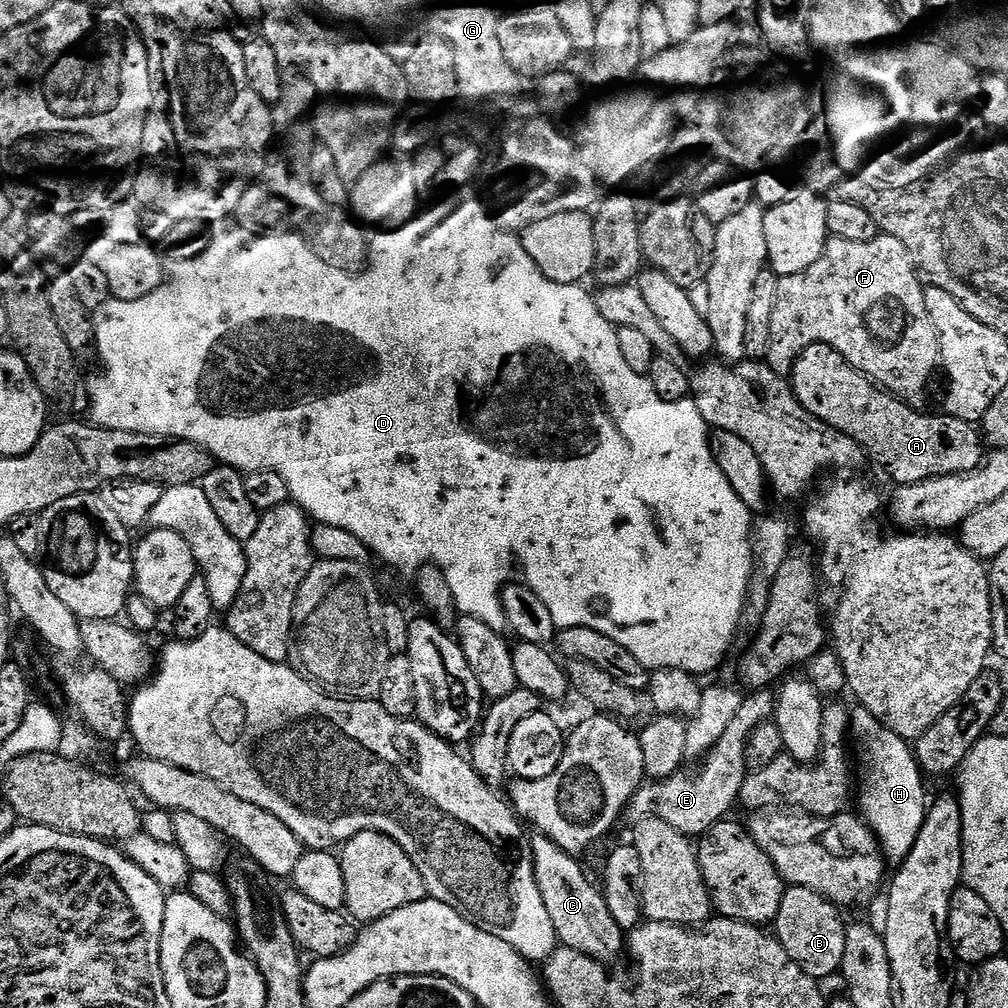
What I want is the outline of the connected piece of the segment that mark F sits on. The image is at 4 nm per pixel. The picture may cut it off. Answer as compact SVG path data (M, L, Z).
M878 234L870 242L846 242L844 238L831 238L828 245L822 250L822 258L810 266L810 270L802 270L802 274L790 274L780 277L778 282L778 299L774 302L774 315L770 318L770 346L766 363L777 376L787 377L796 364L796 359L810 346L815 344L825 344L827 348L832 348L838 354L842 354L844 361L856 371L868 377L873 384L879 386L883 391L890 392L905 404L913 406L919 405L920 399L924 396L924 391L928 388L928 383L932 380L932 375L938 372L940 364L940 347L938 338L934 330L934 322L926 310L926 298L924 297L925 285L916 271L916 264L912 260L912 252L906 250L898 238Z

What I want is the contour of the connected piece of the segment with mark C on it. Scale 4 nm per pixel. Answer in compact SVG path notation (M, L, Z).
M539 834L531 837L532 861L534 862L534 878L538 882L538 890L542 890L542 902L546 902L546 911L550 913L550 922L554 922L554 934L563 947L578 950L578 954L586 954L592 960L609 962L616 960L626 952L625 929L614 922L610 914L610 906L606 906L604 893L599 887L592 885L590 877L584 873L573 853L559 848L550 838Z

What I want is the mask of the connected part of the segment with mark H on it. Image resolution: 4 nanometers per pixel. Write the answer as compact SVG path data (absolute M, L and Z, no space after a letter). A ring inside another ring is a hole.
M859 706L850 712L850 740L860 744L854 748L854 764L858 769L859 815L871 828L889 865L899 866L914 850L918 830L922 830L926 803L924 783L926 777L920 770L913 745L890 730L870 710Z

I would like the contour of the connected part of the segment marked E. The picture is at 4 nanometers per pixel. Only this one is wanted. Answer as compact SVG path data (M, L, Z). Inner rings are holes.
M749 691L744 696L744 701L738 710L738 714L734 714L734 722L730 722L730 726L726 726L726 734L722 734L722 738L718 738L718 742L709 750L708 755L699 761L700 769L697 772L681 770L665 780L648 780L641 784L632 796L632 801L628 803L627 815L629 817L633 816L633 821L636 822L649 820L653 816L670 826L674 826L674 830L678 830L683 836L689 838L703 836L706 830L710 830L710 826L714 826L719 820L725 819L731 813L728 811L732 807L737 807L742 782L749 773L746 766L746 746L750 742L750 734L760 724L769 723L773 719L775 711L776 701L771 691Z

